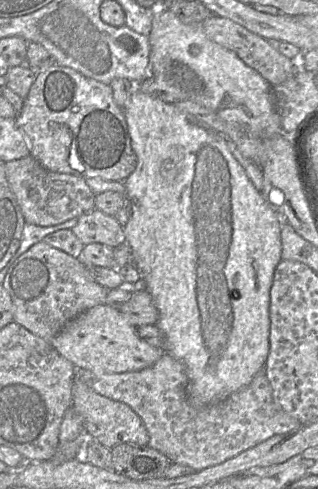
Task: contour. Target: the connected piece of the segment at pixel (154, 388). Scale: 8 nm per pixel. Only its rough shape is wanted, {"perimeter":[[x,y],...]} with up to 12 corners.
{"perimeter":[[168,353],[139,371],[77,370],[130,406],[149,447],[195,471],[302,426],[265,367],[199,409]]}

